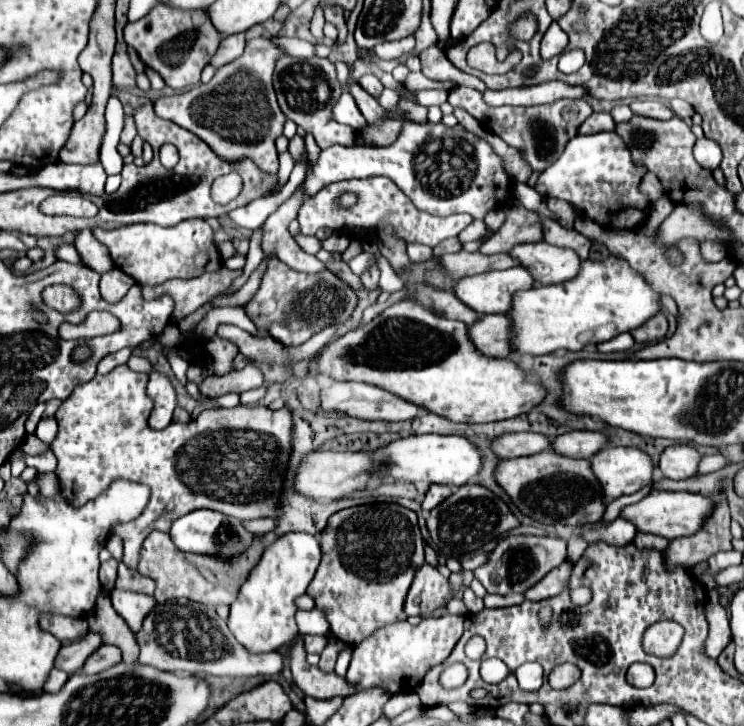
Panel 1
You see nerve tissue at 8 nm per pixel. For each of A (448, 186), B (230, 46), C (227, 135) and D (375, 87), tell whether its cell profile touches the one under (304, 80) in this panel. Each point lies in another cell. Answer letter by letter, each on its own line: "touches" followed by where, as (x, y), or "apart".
A: touches (337, 144)
B: apart
C: touches (274, 88)
D: apart

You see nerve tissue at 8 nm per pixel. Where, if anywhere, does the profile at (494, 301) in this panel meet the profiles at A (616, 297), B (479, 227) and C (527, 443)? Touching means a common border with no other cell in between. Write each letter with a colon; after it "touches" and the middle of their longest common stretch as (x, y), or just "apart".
A: touches (519, 291)
B: apart
C: apart

